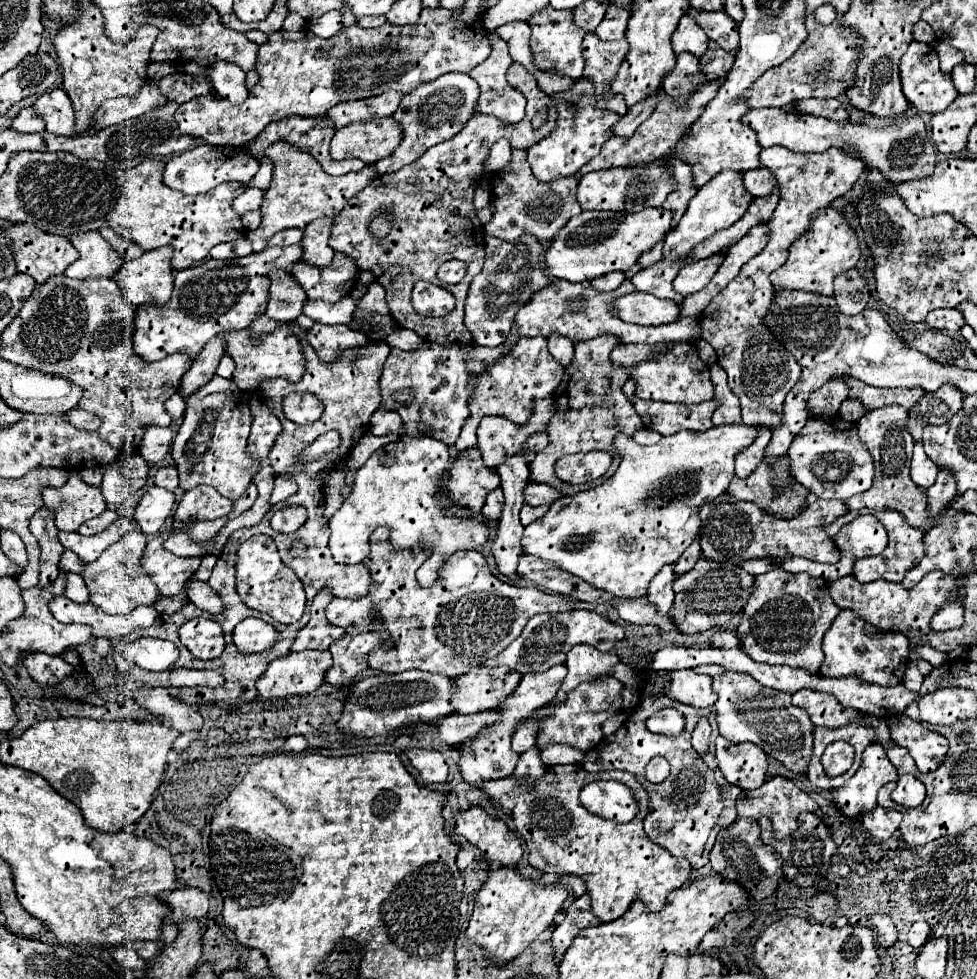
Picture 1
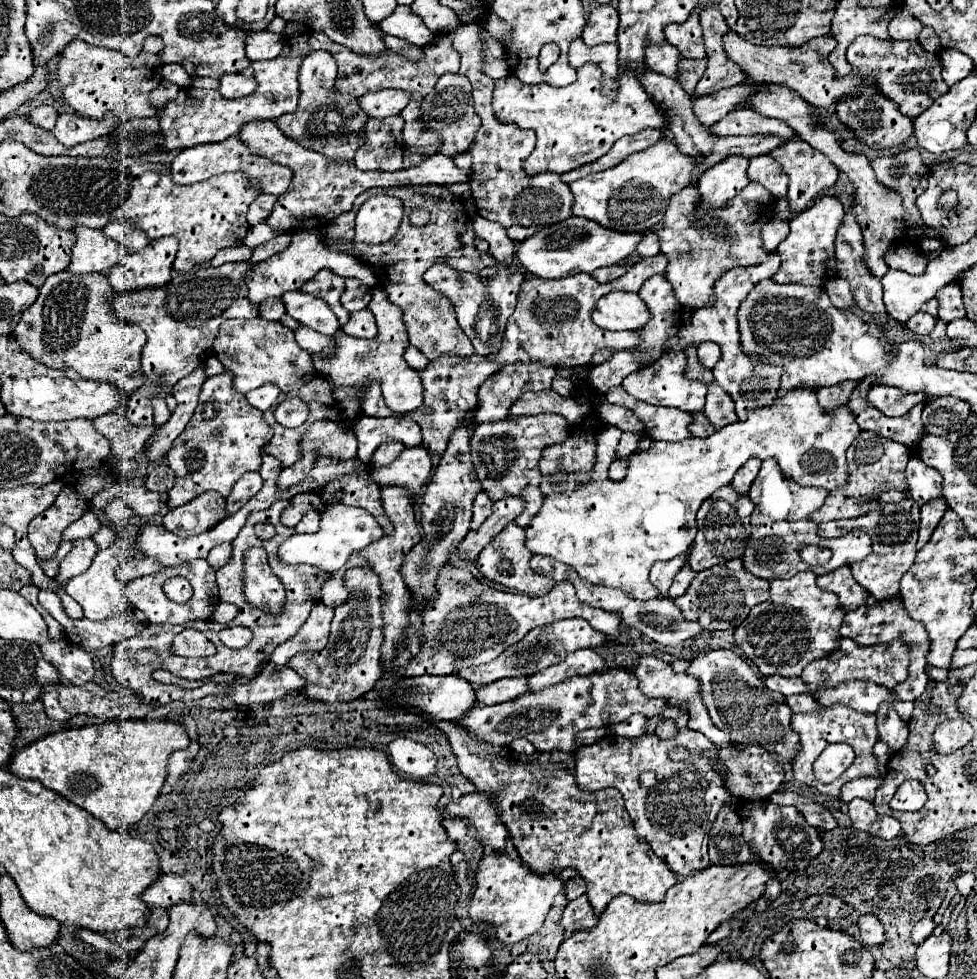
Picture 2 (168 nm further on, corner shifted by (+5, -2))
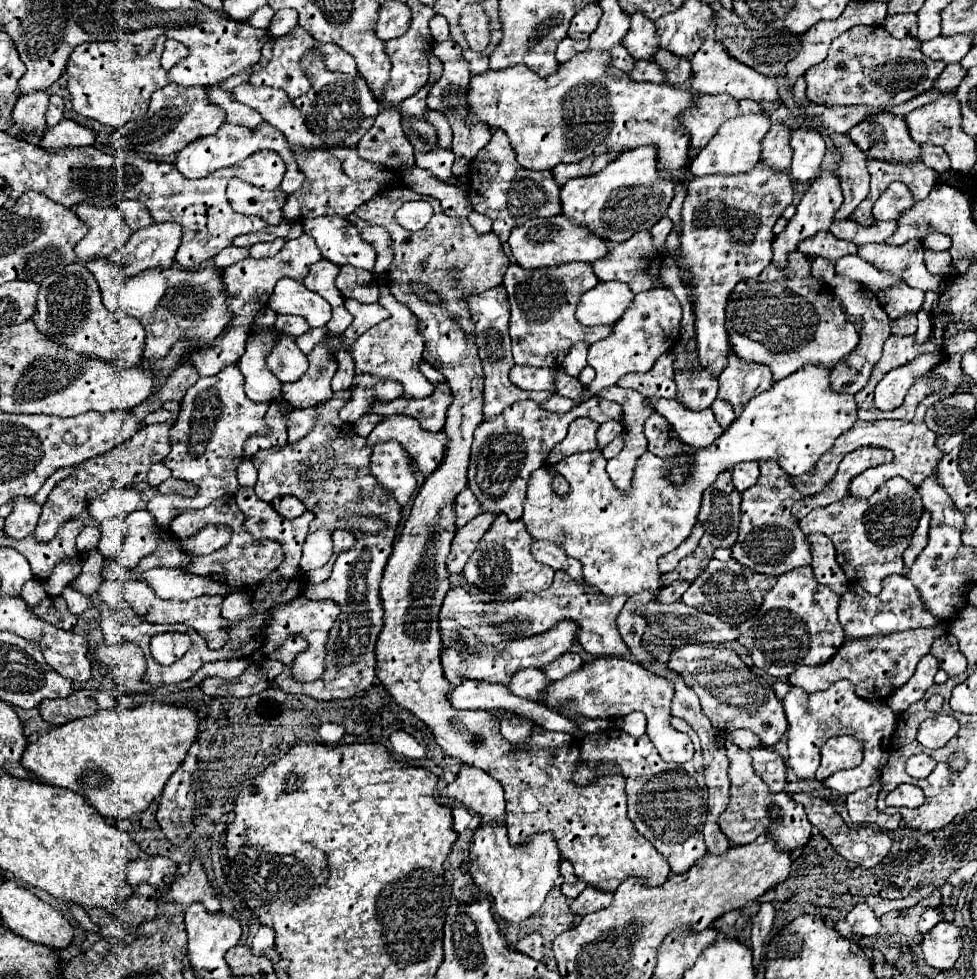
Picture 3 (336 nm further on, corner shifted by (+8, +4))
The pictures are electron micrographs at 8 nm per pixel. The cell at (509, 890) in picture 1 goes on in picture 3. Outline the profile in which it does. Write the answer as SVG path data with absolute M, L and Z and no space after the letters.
M496 821L490 823L480 823L480 827L474 831L472 835L472 851L470 851L470 875L474 879L474 883L484 889L488 895L492 895L494 901L494 911L504 917L508 923L520 923L524 919L528 919L530 915L534 915L540 905L544 903L548 891L554 887L558 873L558 865L560 865L560 851L556 847L556 839L552 837L552 833L540 833L530 837L524 845L510 845L508 841L508 833L504 825L496 825Z

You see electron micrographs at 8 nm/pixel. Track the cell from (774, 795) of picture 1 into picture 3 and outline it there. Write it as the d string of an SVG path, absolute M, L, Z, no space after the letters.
M796 793L796 795L792 795L792 799L804 805L810 823L818 829L818 833L820 833L822 837L828 839L830 845L834 845L834 849L836 849L844 859L848 859L848 861L852 861L852 863L858 863L858 865L862 865L862 867L874 867L874 865L878 865L878 863L888 855L888 851L890 851L890 847L892 847L892 839L890 839L890 835L888 835L886 831L876 829L876 827L858 827L858 829L852 829L852 827L848 827L848 825L844 823L844 819L834 811L834 807L832 807L830 803L826 803L824 799L812 797L812 795L808 795L808 793Z

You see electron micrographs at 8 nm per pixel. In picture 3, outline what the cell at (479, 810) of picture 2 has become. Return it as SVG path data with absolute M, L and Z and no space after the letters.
M462 765L456 779L446 785L440 795L464 803L468 809L476 811L484 821L504 821L506 817L502 785L482 769Z

